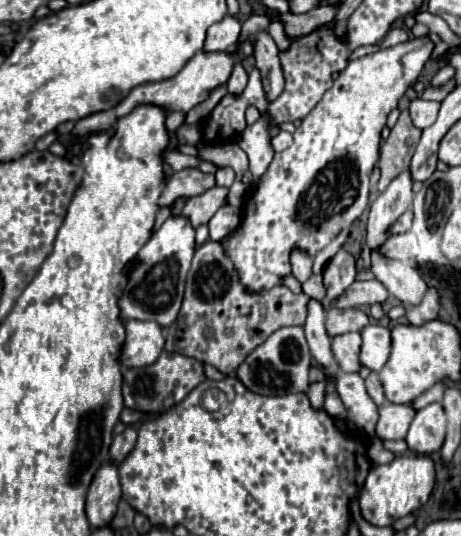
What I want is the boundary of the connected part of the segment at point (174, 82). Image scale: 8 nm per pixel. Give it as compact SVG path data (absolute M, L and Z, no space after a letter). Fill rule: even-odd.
M245 42L241 44L235 52L197 52L185 66L183 70L173 76L173 78L167 78L167 80L161 80L161 82L149 82L149 84L141 84L137 88L133 88L125 100L121 100L115 108L111 110L105 110L105 112L97 112L97 114L91 114L79 122L75 122L73 126L73 136L75 138L81 138L81 136L89 136L89 134L95 134L95 132L101 132L101 130L107 130L111 128L119 118L127 116L133 108L141 106L141 104L155 104L155 106L161 106L163 110L169 110L169 112L189 112L193 106L197 106L199 102L203 102L209 92L221 84L225 84L231 76L231 70L233 70L233 64L235 60L243 60L245 56L253 54L253 46L251 42Z

